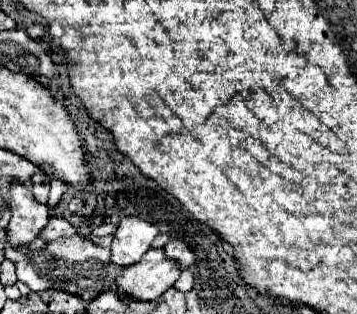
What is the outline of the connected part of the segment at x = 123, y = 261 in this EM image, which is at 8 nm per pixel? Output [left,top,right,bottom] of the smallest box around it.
[110,217,158,265]

